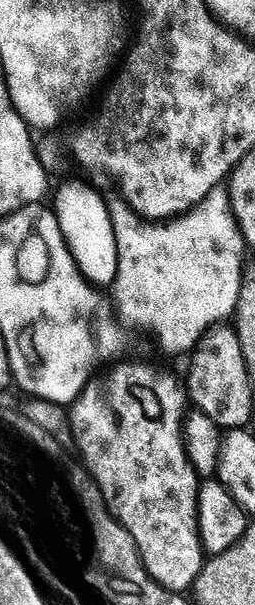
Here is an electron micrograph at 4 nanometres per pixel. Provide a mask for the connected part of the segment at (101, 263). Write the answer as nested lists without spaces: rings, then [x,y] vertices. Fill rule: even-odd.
[[[70,185],[59,193],[58,202],[53,202],[52,208],[58,214],[60,231],[64,235],[72,259],[78,264],[78,269],[82,272],[83,277],[95,287],[113,286],[118,279],[118,248],[107,198],[102,198],[94,189],[85,189],[82,185]]]

